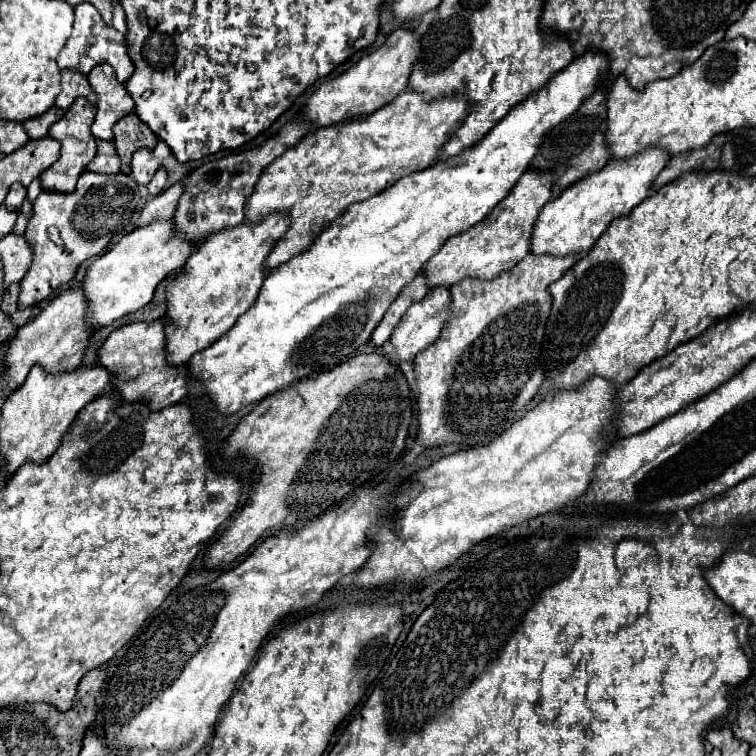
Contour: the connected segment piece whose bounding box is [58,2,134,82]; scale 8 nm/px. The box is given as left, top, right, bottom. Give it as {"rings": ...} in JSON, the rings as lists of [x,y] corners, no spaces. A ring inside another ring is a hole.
{"rings":[[[88,2],[76,6],[74,12],[76,12],[74,30],[72,30],[72,36],[68,38],[66,46],[58,54],[58,66],[60,68],[76,68],[82,74],[88,74],[96,64],[108,62],[108,64],[114,66],[116,78],[120,82],[126,82],[132,76],[132,72],[134,72],[134,64],[130,60],[128,44],[124,40],[124,34],[114,30],[112,26],[106,26],[106,22],[100,18],[100,12],[92,4],[88,4]]]}

